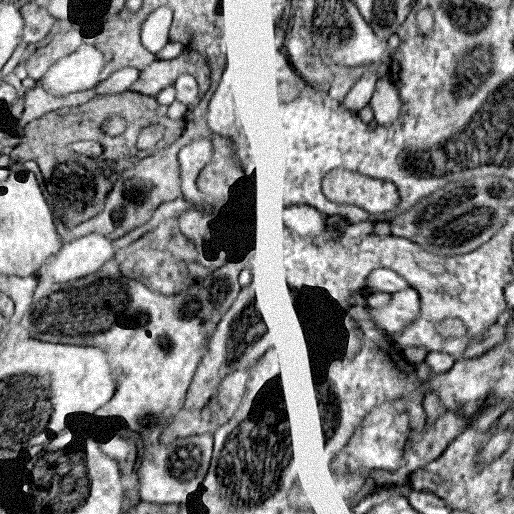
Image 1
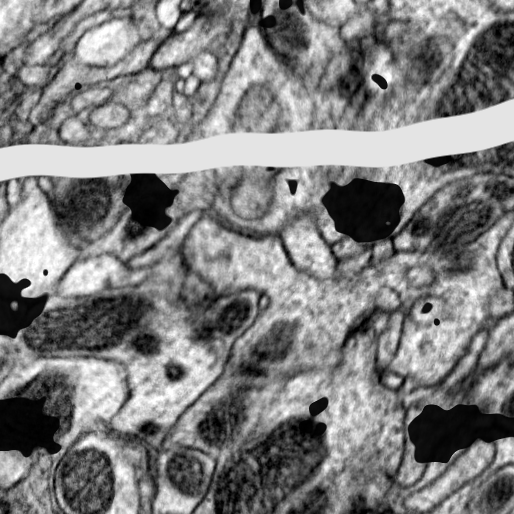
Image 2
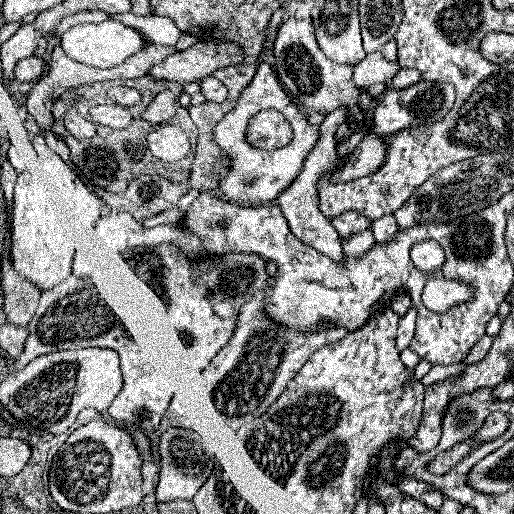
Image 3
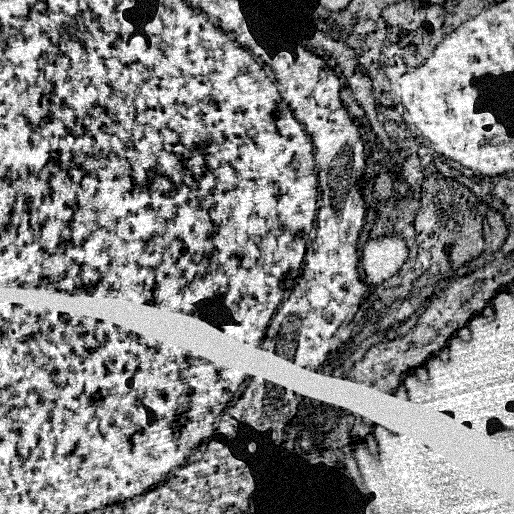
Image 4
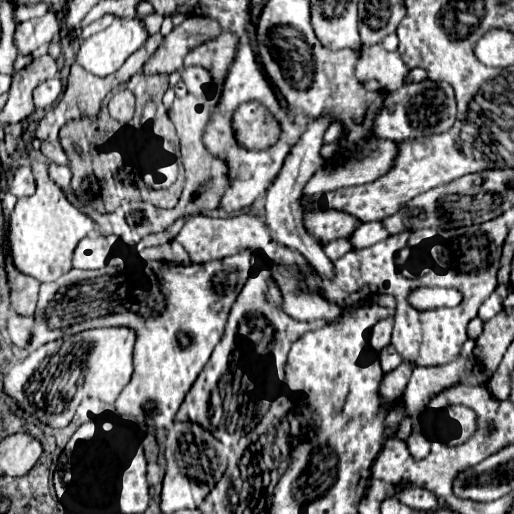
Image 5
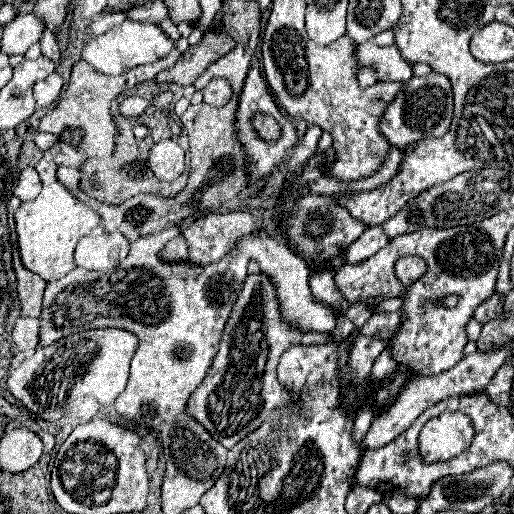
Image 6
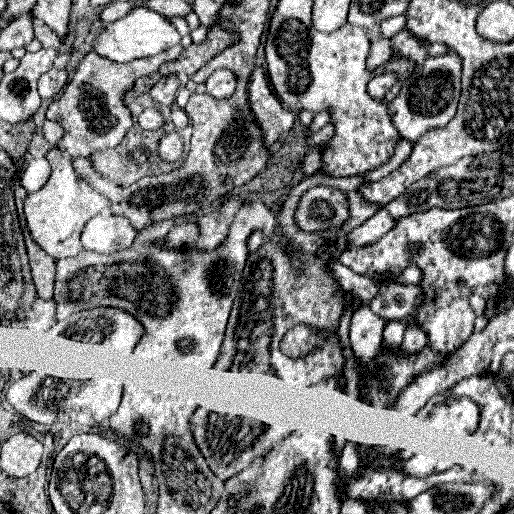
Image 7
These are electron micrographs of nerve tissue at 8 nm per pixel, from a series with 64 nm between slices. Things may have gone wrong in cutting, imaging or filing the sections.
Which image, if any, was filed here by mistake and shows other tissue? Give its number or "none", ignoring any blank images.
4

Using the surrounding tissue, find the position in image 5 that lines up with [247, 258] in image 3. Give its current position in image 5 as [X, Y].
[234, 262]

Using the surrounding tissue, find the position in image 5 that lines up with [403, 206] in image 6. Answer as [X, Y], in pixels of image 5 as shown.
[405, 203]

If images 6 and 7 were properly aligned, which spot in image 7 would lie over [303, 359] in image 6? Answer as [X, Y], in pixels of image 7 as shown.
[310, 336]

